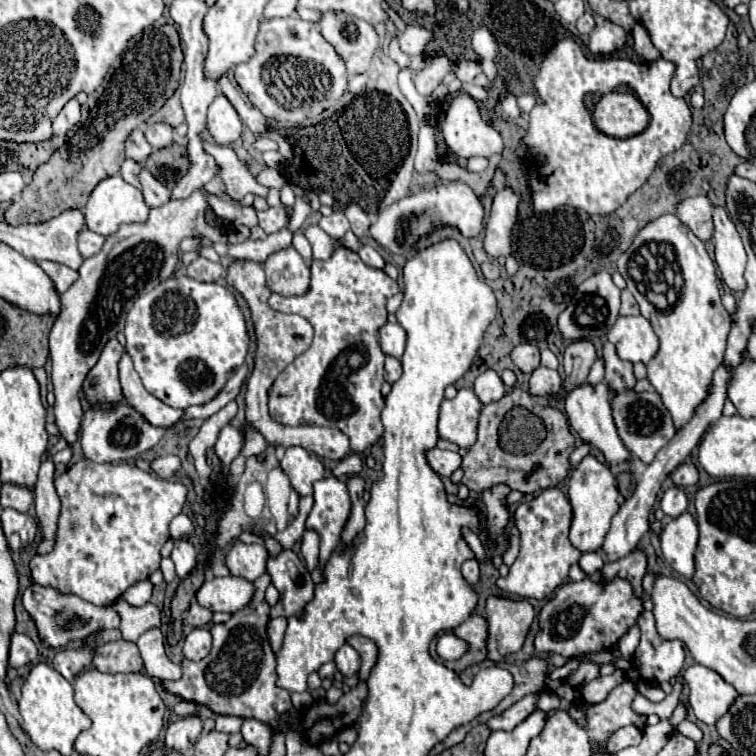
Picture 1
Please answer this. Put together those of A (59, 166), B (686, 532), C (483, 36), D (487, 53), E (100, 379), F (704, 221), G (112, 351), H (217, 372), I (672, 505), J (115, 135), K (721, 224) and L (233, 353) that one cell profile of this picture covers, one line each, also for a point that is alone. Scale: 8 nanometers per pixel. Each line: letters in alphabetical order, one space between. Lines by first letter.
A J
B
C D
E G
F
H L
I
K

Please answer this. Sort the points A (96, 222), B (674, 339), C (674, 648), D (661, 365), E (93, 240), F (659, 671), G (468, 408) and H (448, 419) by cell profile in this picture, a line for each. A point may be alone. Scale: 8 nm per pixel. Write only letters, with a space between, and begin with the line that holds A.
A
B D
C F
E
G H

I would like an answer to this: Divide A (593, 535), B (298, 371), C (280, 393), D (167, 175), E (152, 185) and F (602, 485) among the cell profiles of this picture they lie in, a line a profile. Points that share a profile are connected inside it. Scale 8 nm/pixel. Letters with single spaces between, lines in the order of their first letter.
A F
B C
D
E

